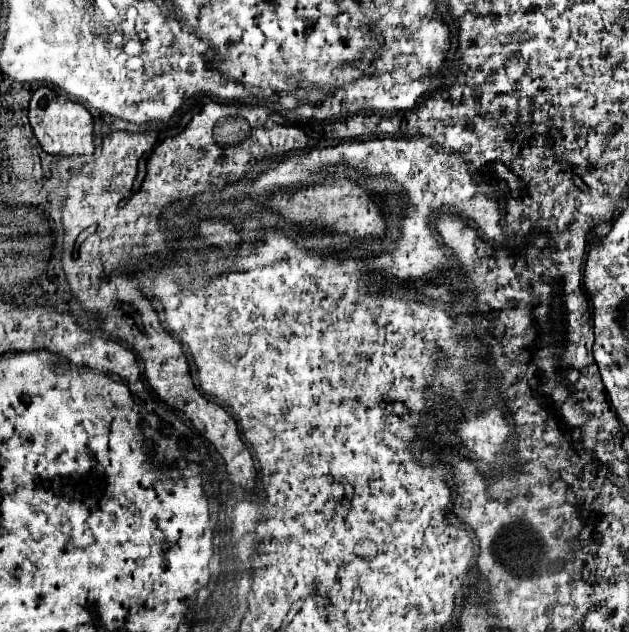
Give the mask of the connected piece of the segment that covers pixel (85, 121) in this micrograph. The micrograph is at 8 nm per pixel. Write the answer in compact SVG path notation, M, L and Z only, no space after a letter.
M37 88L29 104L29 124L41 148L49 154L93 154L93 118L87 108L55 94L49 88Z

